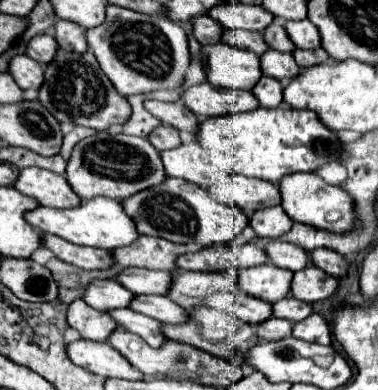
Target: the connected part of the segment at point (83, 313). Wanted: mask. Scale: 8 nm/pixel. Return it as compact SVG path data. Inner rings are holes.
M75 300L69 304L67 322L81 334L81 338L93 342L105 342L113 330L121 328L107 312L91 308L85 300Z

